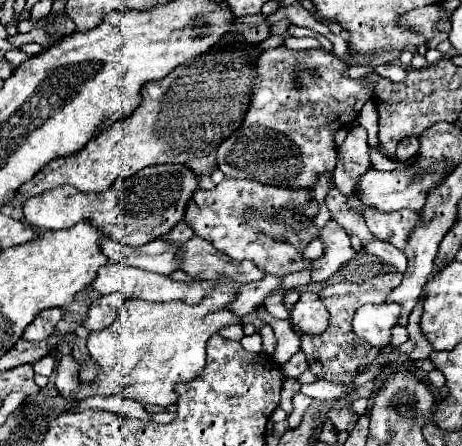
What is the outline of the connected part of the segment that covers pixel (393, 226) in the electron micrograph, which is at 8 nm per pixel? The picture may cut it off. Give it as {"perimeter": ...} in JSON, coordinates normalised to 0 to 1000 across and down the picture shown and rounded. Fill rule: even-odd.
{"perimeter":[[[786,469],[794,509],[825,540],[842,540],[859,558],[877,558],[881,527],[903,504],[903,478],[890,469],[864,469],[855,478],[829,478],[820,469]]]}

